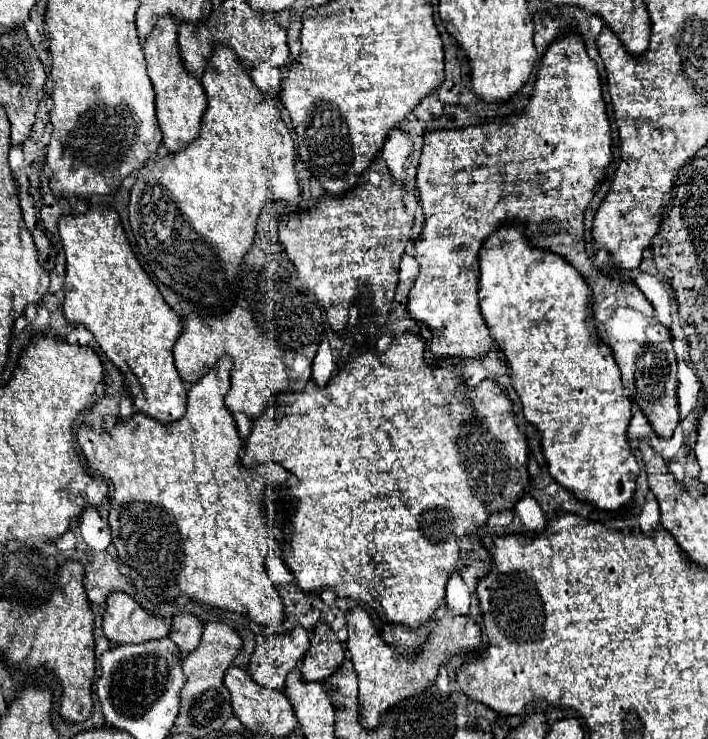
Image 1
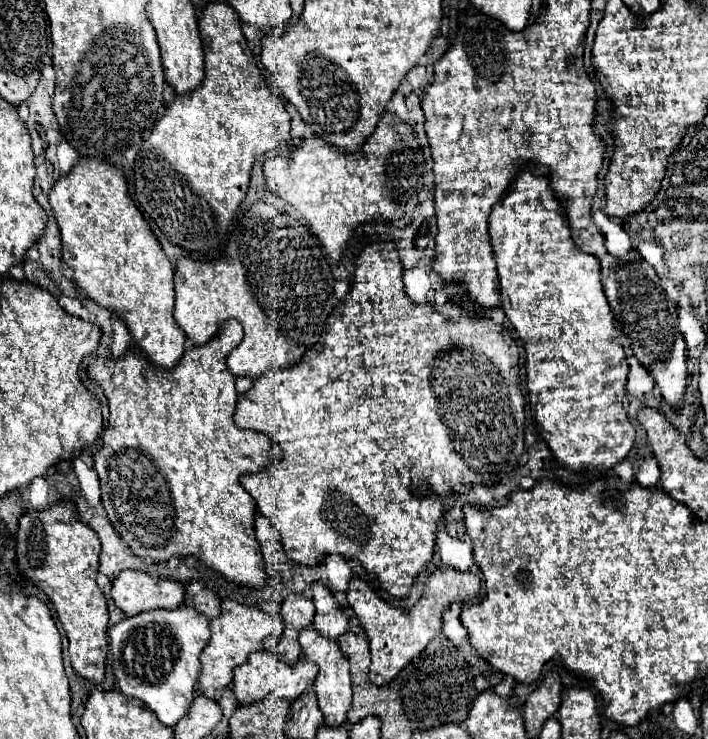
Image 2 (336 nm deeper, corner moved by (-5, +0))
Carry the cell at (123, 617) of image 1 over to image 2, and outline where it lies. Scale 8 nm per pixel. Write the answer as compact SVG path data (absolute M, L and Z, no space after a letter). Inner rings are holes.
M124 570L112 580L112 600L126 616L142 610L174 610L184 602L184 584L140 570Z

